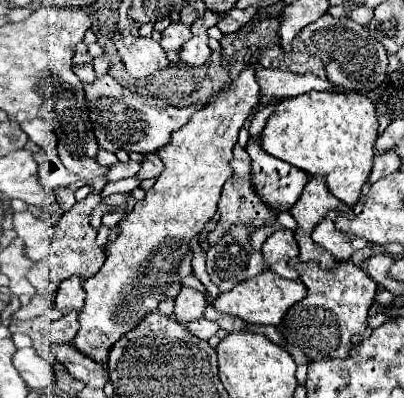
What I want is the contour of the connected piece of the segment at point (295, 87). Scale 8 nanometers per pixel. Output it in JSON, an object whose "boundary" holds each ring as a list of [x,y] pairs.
{"boundary":[[[258,66],[256,78],[258,78],[258,84],[262,86],[262,100],[286,100],[312,90],[322,90],[322,92],[338,90],[338,86],[334,86],[330,80],[322,80],[314,74],[298,76],[280,68]]]}

